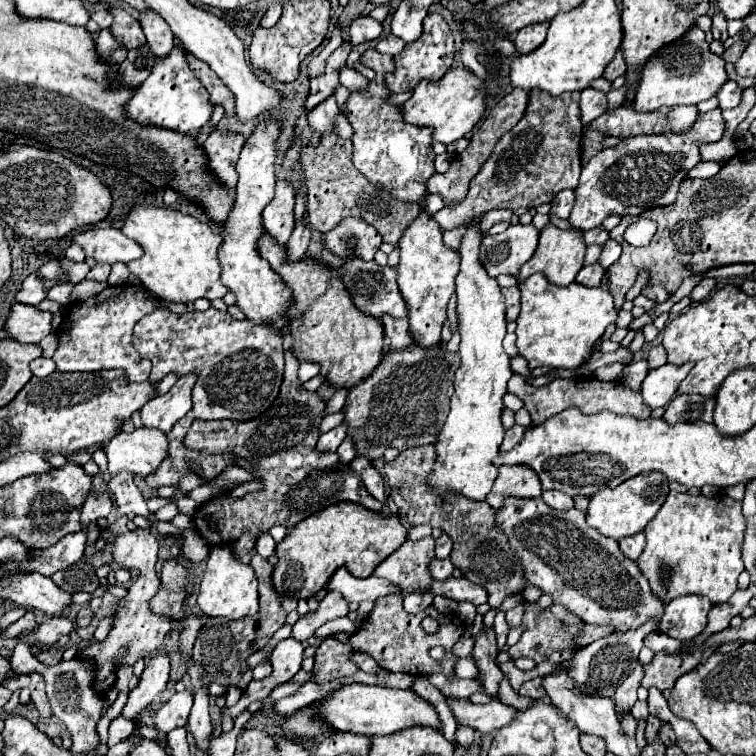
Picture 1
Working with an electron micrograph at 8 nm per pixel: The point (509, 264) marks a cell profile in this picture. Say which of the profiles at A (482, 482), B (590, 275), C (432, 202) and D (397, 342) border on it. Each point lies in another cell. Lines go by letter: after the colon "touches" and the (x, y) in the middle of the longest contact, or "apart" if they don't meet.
A: touches (481, 260)
B: apart
C: apart
D: apart

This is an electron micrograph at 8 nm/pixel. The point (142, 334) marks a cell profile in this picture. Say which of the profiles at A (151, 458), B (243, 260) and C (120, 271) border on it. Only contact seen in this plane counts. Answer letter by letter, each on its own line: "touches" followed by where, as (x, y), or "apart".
A: touches (164, 457)
B: touches (262, 323)
C: apart

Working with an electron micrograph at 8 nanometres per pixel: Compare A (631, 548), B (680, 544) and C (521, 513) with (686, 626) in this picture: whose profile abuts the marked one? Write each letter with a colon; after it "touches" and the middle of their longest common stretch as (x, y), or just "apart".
A: apart
B: touches (692, 594)
C: touches (663, 615)

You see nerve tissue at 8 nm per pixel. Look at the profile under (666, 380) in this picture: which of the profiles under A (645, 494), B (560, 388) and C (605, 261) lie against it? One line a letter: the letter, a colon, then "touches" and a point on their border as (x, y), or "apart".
A: apart
B: touches (645, 403)
C: apart

